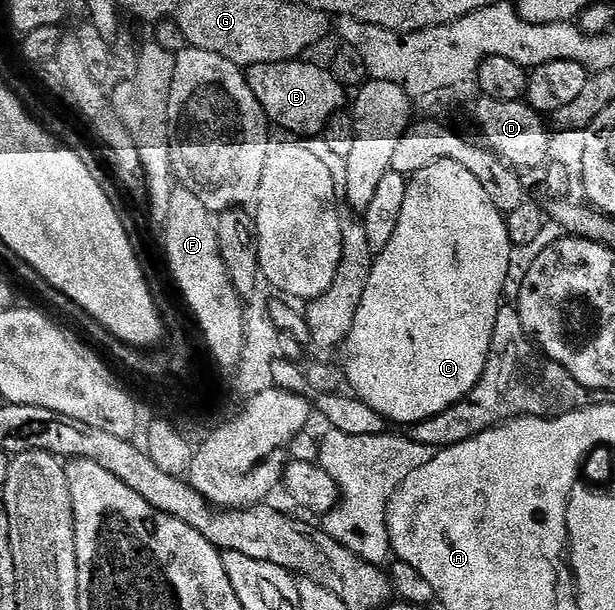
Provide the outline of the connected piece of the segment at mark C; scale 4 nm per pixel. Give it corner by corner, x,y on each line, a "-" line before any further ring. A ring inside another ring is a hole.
432,160
428,166
424,166
409,177
404,194
404,210
400,210
400,218
396,222
396,230
388,246
384,246
384,250
373,257
373,264
370,267
369,276
365,278
354,321
344,341
344,349
346,348
345,383
347,385
350,383
354,387
353,395
357,399
372,406
372,410
380,413
387,422
394,423
395,420
398,424
413,426
419,424
421,420
432,418
451,408
456,401
465,400
466,395
474,389
476,382
481,378
486,360
490,356
490,343
496,314
504,300
502,288
505,285
512,247
506,229
506,219
503,213
496,210
496,206
492,206
492,202
484,194
484,186
480,186
480,181
469,170
464,170
460,162

